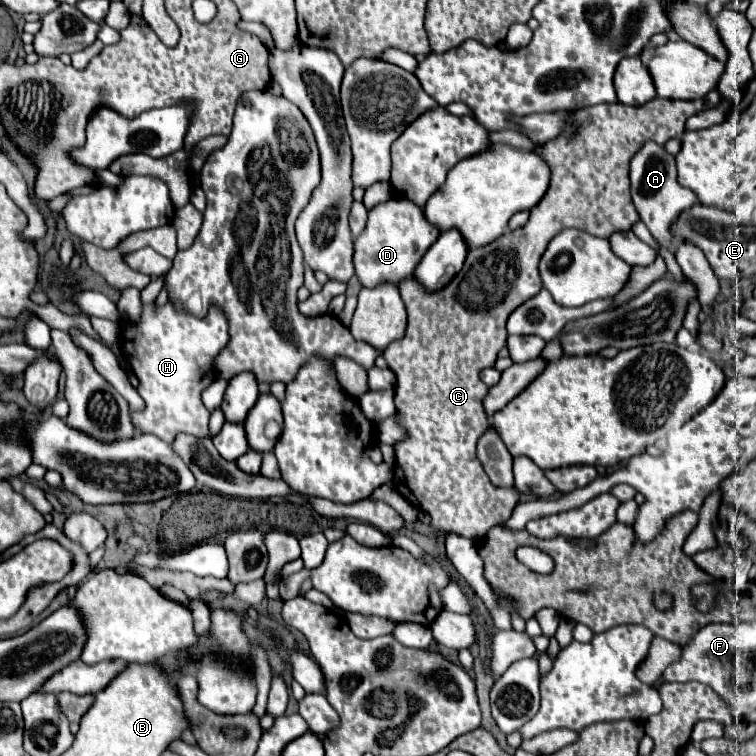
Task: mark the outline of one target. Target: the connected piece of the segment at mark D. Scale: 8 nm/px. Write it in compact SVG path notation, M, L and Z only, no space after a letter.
M394 196L370 210L366 228L356 238L356 252L354 252L356 276L366 288L374 288L380 282L398 284L402 278L412 276L420 258L438 236L440 230L426 220L424 210L418 204L414 204L404 196Z

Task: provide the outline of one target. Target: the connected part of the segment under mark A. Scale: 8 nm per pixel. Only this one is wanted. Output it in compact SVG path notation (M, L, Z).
M648 140L644 146L634 154L630 162L630 182L632 182L632 202L642 218L642 222L648 226L652 236L662 244L670 246L672 234L670 234L670 224L674 218L682 212L688 210L690 206L696 204L696 194L684 186L678 184L676 180L676 162L674 156L664 150L664 146Z

